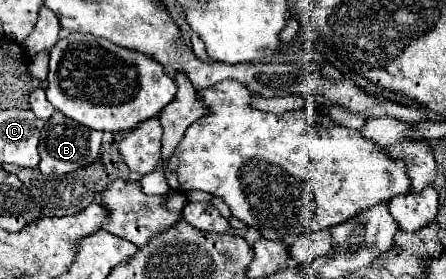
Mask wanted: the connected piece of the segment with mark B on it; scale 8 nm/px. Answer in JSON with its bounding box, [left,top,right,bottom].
[40,111,102,175]

